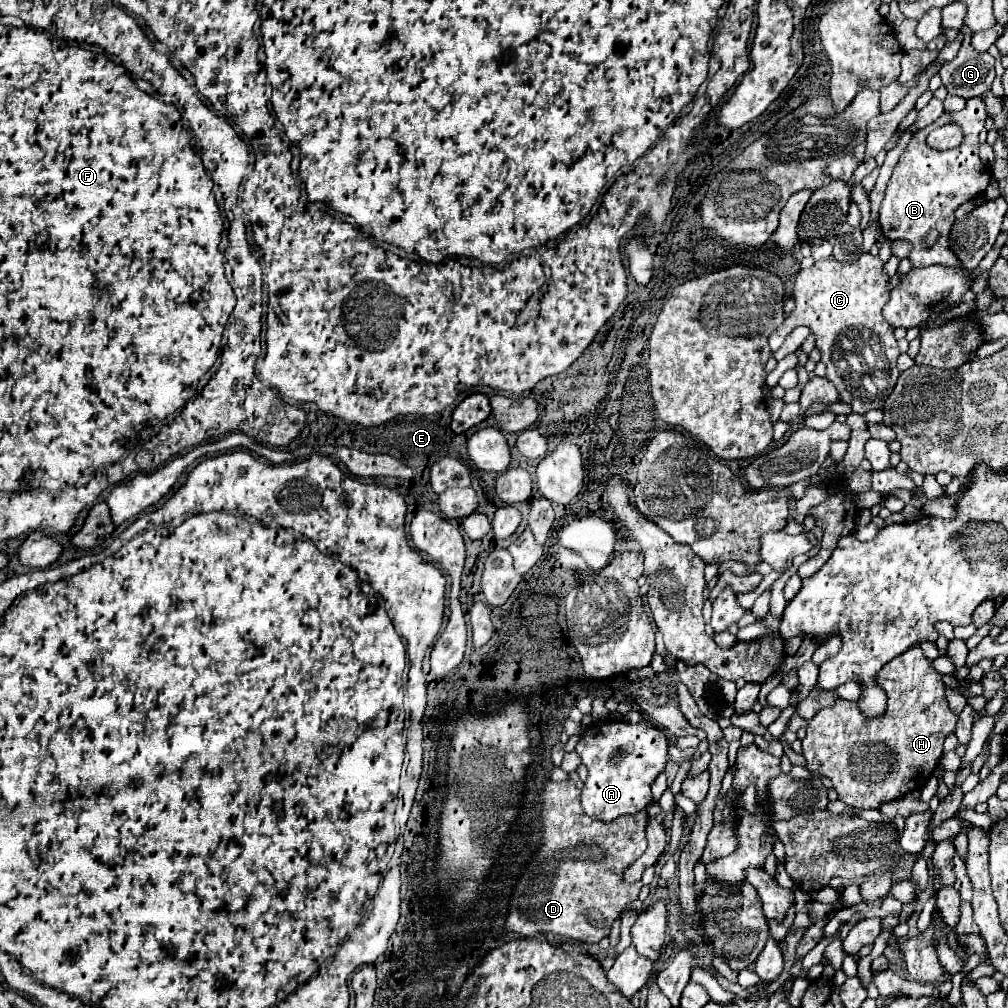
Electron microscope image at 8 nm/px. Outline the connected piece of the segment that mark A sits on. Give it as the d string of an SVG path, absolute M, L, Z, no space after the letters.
M606 720L590 726L582 740L576 746L576 752L580 754L584 766L588 768L588 780L582 790L582 808L590 818L598 818L604 822L612 822L618 816L624 814L636 814L642 808L646 808L652 802L652 792L650 786L656 780L660 772L664 772L664 766L668 762L668 740L662 730L648 722L640 724L630 724L630 722L620 722L620 720Z

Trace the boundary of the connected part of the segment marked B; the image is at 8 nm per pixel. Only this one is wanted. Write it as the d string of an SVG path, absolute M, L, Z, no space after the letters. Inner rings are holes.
M970 98L966 102L966 108L960 112L944 112L936 122L932 122L930 126L912 134L912 140L908 142L906 150L902 152L902 156L888 180L886 194L884 194L884 200L880 206L880 228L888 240L912 242L914 250L908 254L912 268L924 268L924 266L932 266L932 264L964 268L962 262L958 260L958 256L950 250L950 242L946 242L946 236L950 236L956 208L962 206L964 202L974 200L976 196L984 194L984 190L992 178L990 170L978 158L978 134L984 128L986 116L988 114L986 114L986 106L984 106L982 98ZM952 122L964 130L964 142L952 150L930 148L926 144L928 134L934 128L952 124ZM932 228L940 230L942 236L934 248L926 250L926 248L922 248L922 236Z

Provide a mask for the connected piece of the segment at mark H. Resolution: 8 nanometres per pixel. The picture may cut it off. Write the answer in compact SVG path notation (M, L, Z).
M920 644L906 650L902 656L890 660L880 670L878 678L880 688L884 688L888 696L884 716L866 718L862 716L862 710L858 710L856 702L840 698L832 708L820 710L818 716L808 722L808 734L802 740L802 754L808 760L808 768L814 774L822 772L824 776L828 776L842 802L864 810L878 810L886 802L898 800L908 792L920 790L938 766L944 738L954 732L958 722L958 714L954 714L948 706L946 684L942 682L942 674L932 668L932 662L922 654Z

